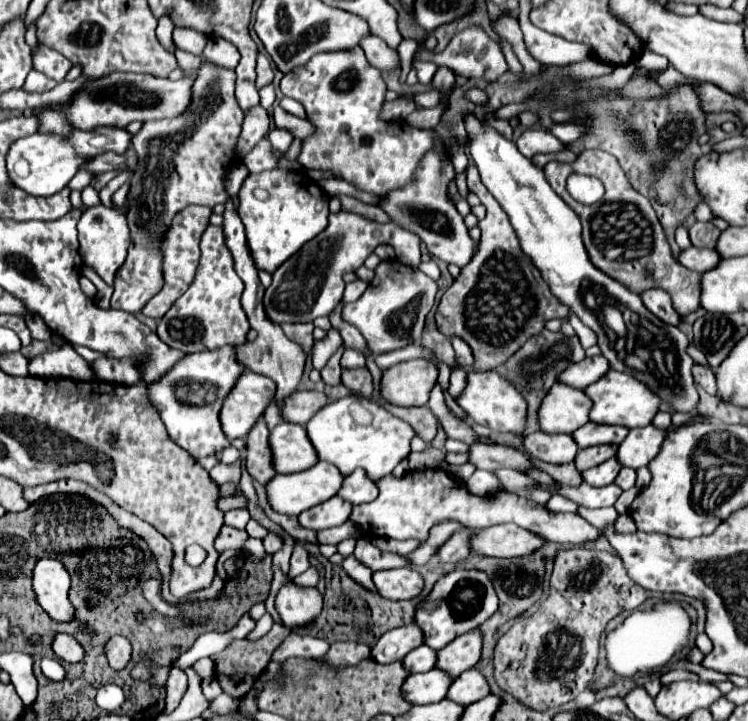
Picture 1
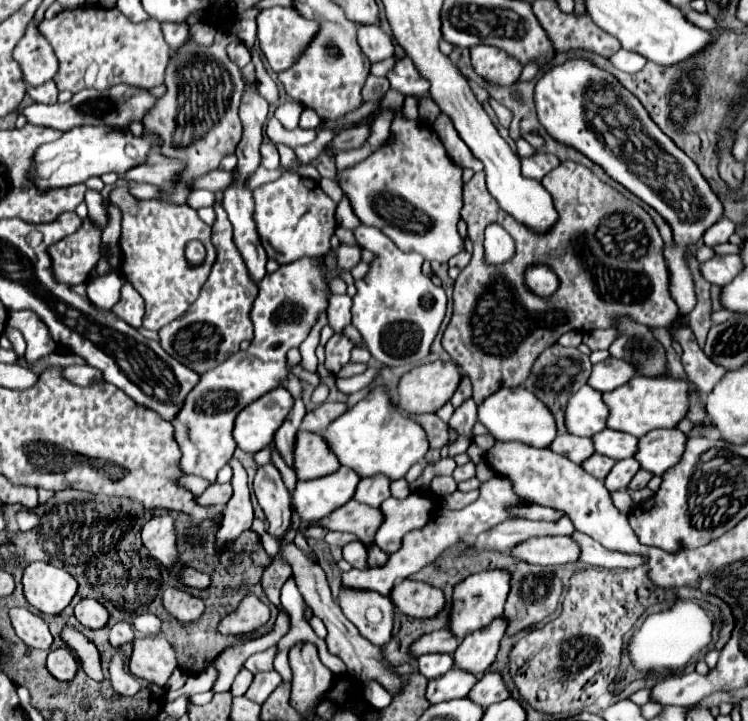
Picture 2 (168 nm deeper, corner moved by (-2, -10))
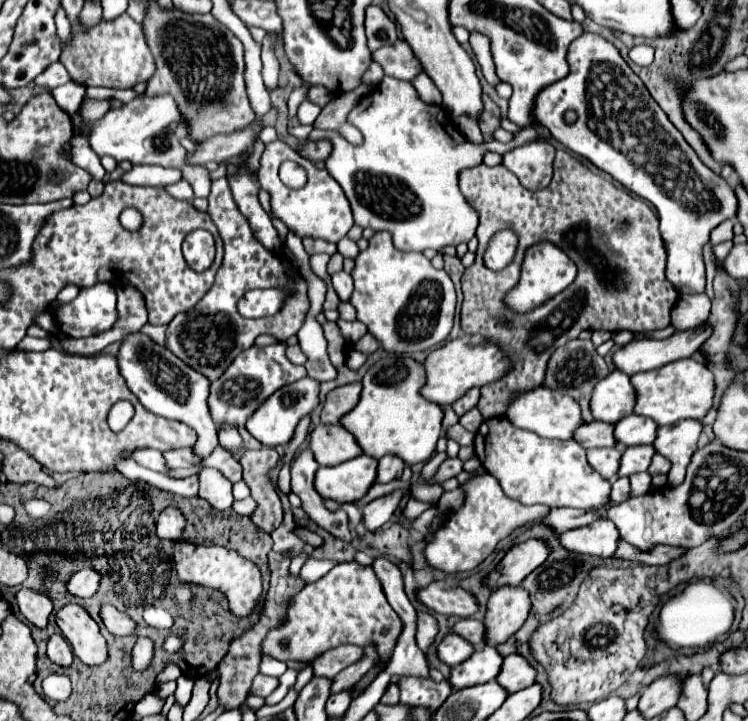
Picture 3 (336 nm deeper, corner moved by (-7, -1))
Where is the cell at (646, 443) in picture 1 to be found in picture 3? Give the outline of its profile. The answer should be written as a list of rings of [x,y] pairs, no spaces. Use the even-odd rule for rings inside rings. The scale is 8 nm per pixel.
[[[684,419],[676,425],[658,427],[658,437],[654,441],[654,447],[660,455],[672,461],[672,469],[668,473],[670,487],[676,487],[684,481],[684,473],[698,447],[700,433],[702,433],[702,423],[696,419]]]

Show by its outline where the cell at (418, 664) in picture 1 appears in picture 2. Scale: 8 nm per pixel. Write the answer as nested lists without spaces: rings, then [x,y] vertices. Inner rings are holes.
[[[423,654],[417,658],[417,666],[427,680],[433,680],[453,668],[453,658],[449,654]]]

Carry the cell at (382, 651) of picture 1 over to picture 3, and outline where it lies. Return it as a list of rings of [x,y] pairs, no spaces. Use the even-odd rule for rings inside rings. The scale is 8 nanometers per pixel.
[[[460,619],[454,629],[454,633],[462,635],[464,639],[468,639],[476,649],[480,649],[484,643],[486,643],[486,627],[482,621],[476,621],[476,619]]]

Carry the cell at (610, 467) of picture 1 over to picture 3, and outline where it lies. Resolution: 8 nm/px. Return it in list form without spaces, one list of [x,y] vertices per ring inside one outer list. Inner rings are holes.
[[[636,445],[636,447],[626,447],[624,455],[622,455],[622,463],[618,469],[620,477],[630,477],[638,471],[646,471],[652,455],[656,453],[654,445]]]

